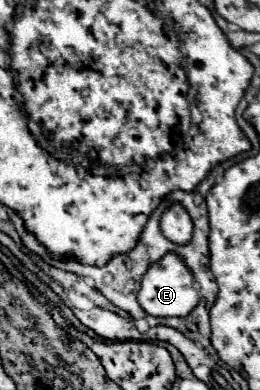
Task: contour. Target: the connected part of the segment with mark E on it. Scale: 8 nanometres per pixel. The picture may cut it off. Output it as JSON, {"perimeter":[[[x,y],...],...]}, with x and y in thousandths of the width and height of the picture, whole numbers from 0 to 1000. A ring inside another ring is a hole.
{"perimeter":[[[638,649],[615,669],[585,674],[546,710],[546,736],[531,751],[531,777],[569,808],[592,813],[715,813],[769,772],[769,746],[754,741],[754,721],[708,664],[677,649]]]}

